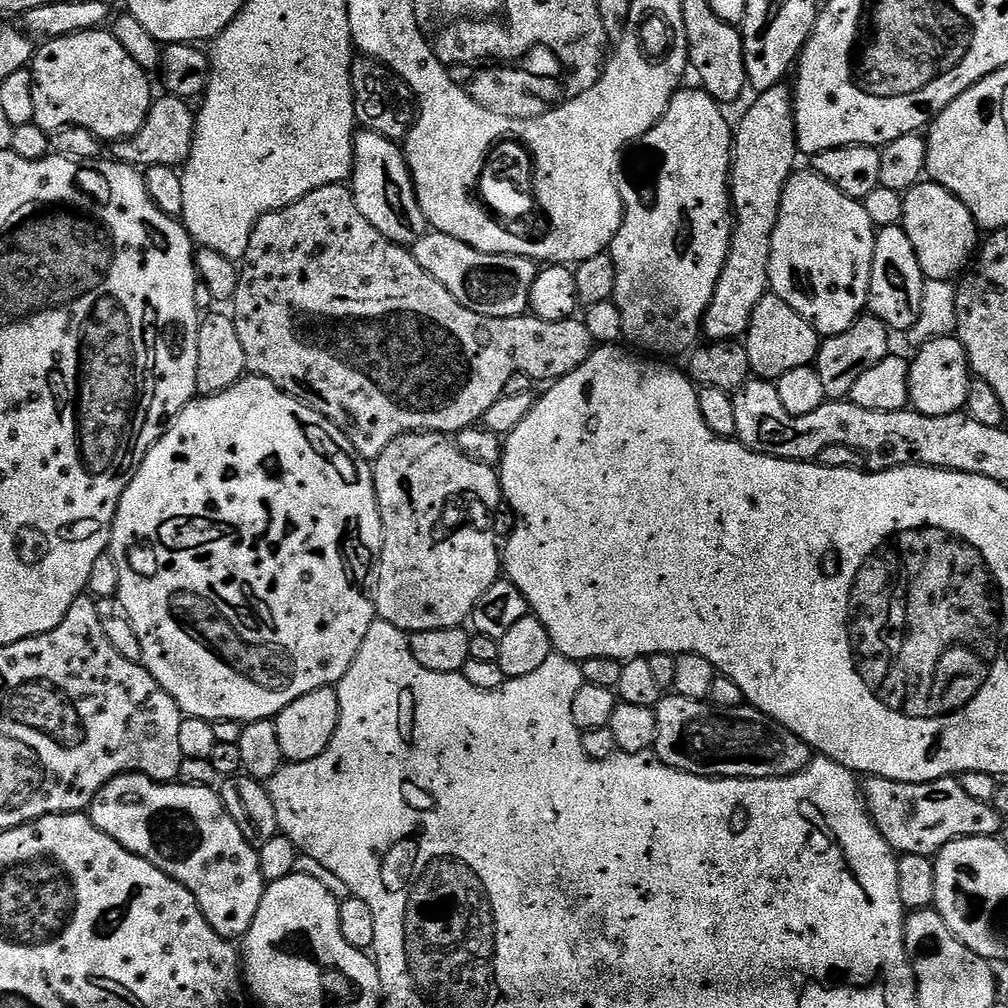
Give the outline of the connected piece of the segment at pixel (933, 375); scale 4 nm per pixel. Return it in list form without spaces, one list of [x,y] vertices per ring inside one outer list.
[[[955,335],[934,338],[930,342],[919,345],[916,357],[910,360],[910,404],[915,411],[924,416],[949,416],[960,412],[968,403],[968,391],[974,379],[968,363],[968,351],[964,343]]]

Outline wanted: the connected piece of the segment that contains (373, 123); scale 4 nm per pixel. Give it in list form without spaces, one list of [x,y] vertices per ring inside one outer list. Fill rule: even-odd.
[[[361,55],[352,61],[352,89],[356,103],[356,123],[363,131],[400,142],[412,131],[414,123],[414,93],[406,81],[386,64]]]

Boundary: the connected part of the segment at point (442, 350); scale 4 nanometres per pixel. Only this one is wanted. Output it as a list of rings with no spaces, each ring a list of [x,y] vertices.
[[[344,184],[322,186],[290,206],[262,216],[250,234],[250,246],[246,246],[246,254],[239,265],[239,270],[240,281],[236,299],[230,304],[230,315],[232,321],[236,323],[238,338],[242,341],[248,372],[254,376],[264,376],[270,382],[274,382],[274,386],[309,404],[327,420],[337,424],[346,434],[346,438],[350,438],[354,450],[358,450],[358,454],[369,462],[377,460],[382,450],[390,446],[390,442],[394,442],[400,436],[407,436],[409,432],[455,434],[466,426],[481,423],[486,410],[490,410],[490,406],[494,406],[494,402],[498,402],[498,398],[504,395],[506,382],[510,382],[514,374],[521,372],[531,376],[536,382],[540,380],[555,382],[561,376],[570,374],[575,368],[582,366],[582,362],[586,362],[586,358],[594,351],[592,335],[583,319],[546,322],[531,314],[514,318],[490,318],[474,314],[474,310],[462,306],[462,302],[458,302],[458,298],[454,298],[454,294],[450,294],[446,286],[439,284],[433,276],[426,274],[426,270],[422,270],[422,266],[418,266],[418,262],[405,245],[387,240],[377,228],[370,226],[362,210],[358,210],[351,187]]]

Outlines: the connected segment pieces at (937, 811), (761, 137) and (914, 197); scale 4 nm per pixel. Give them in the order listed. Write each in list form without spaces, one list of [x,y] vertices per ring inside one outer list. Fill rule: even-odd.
[[[873,776],[863,781],[862,795],[886,842],[905,856],[932,858],[952,840],[961,840],[964,836],[996,836],[1002,824],[995,808],[978,798],[970,798],[956,778],[907,784]]]
[[[778,83],[770,90],[759,93],[756,101],[748,108],[748,113],[734,128],[734,147],[732,150],[732,175],[730,177],[730,195],[734,213],[732,245],[728,251],[728,261],[724,263],[722,274],[718,278],[718,286],[714,290],[714,298],[704,315],[702,332],[709,341],[735,340],[743,337],[750,326],[750,318],[754,314],[754,306],[769,295],[770,285],[768,271],[772,257],[772,239],[780,213],[780,203],[786,182],[794,175],[792,168],[796,164],[798,149],[796,147],[796,110],[794,92],[791,87],[784,88]]]
[[[931,182],[916,184],[903,193],[903,198],[902,227],[914,246],[925,280],[952,280],[959,277],[973,263],[978,252],[978,225],[968,207],[957,196],[950,194],[950,190]]]

